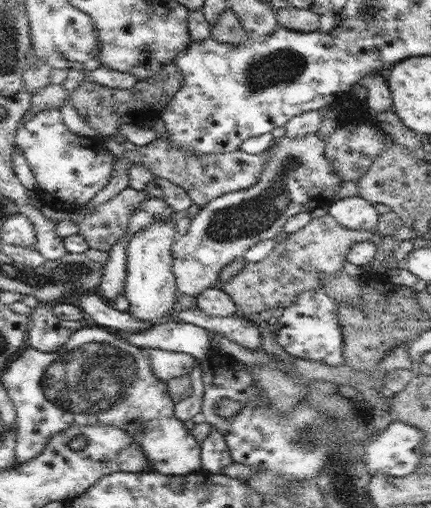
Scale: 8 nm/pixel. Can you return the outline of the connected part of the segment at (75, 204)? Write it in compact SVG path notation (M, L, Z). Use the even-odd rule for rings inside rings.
M59 108L40 110L32 119L21 123L16 129L16 150L25 156L32 174L36 177L36 191L44 204L60 206L63 210L82 210L87 203L111 180L114 169L117 168L115 157L106 146L103 136L80 136L68 129L64 123Z

